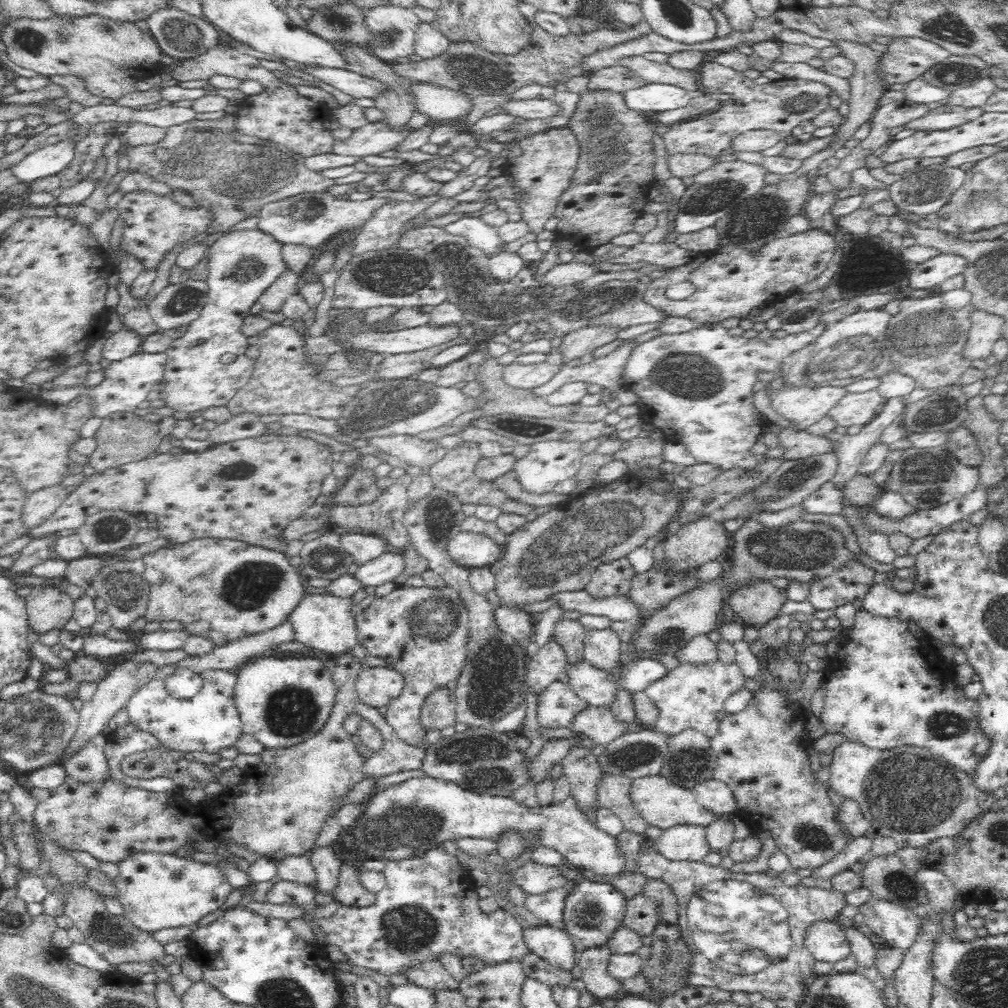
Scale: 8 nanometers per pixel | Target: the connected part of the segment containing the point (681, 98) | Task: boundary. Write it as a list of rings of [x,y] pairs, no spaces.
[[[646,83],[640,88],[623,92],[626,106],[636,112],[666,112],[688,104],[686,90],[670,84]]]

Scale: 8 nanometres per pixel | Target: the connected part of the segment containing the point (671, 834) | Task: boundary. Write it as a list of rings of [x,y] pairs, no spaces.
[[[688,824],[663,830],[654,848],[670,861],[701,862],[710,853],[705,827]]]

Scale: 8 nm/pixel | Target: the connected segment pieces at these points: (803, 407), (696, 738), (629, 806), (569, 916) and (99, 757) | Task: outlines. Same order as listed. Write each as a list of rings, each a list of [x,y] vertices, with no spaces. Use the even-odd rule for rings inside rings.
[[[784,385],[783,388],[773,395],[770,395],[771,406],[780,416],[784,416],[786,420],[789,420],[793,424],[795,431],[806,431],[812,424],[816,424],[820,418],[829,414],[829,410],[834,408],[844,396],[847,391],[844,388],[833,387],[790,387],[790,385]]]
[[[689,729],[672,735],[668,744],[668,751],[659,776],[666,778],[682,788],[693,790],[696,784],[712,778],[716,769],[717,757],[711,748],[711,740],[696,730]]]
[[[603,773],[597,785],[598,806],[607,808],[618,816],[626,832],[636,832],[646,837],[649,824],[636,812],[634,803],[630,801],[630,786],[632,781],[622,775]]]
[[[586,879],[566,896],[563,925],[572,939],[585,949],[607,946],[609,936],[623,924],[622,920],[626,916],[626,904],[624,893],[616,887],[610,886],[610,883],[598,884],[598,882],[588,882]]]
[[[106,734],[90,738],[72,759],[62,764],[67,775],[80,782],[106,781],[111,777],[105,756],[108,747]]]

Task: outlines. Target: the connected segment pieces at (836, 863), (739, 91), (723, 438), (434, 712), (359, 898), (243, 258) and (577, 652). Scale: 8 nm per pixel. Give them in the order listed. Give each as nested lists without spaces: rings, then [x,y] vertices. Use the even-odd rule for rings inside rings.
[[[866,835],[852,838],[838,856],[818,869],[814,869],[812,877],[829,879],[833,874],[847,871],[848,867],[858,863],[864,855],[869,853],[872,846],[873,840]]]
[[[711,59],[704,61],[697,70],[702,72],[700,78],[702,78],[704,88],[710,88],[708,91],[714,94],[718,92],[732,94],[732,104],[719,106],[718,109],[700,118],[669,126],[669,130],[662,135],[662,140],[668,154],[678,154],[679,152],[680,154],[706,154],[712,157],[726,156],[726,154],[732,154],[734,151],[732,140],[738,134],[742,134],[742,132],[754,129],[775,130],[787,136],[800,122],[804,122],[805,120],[812,121],[820,112],[824,112],[829,107],[828,100],[830,100],[829,94],[832,92],[832,89],[821,82],[802,79],[780,79],[759,85],[743,75],[743,73],[721,66]]]
[[[706,323],[690,332],[680,332],[680,334],[663,334],[640,343],[630,352],[623,375],[624,387],[634,391],[639,402],[650,406],[651,427],[663,432],[663,440],[684,443],[696,462],[711,464],[721,468],[721,472],[728,472],[732,468],[753,469],[762,463],[766,456],[752,453],[752,446],[762,434],[762,427],[770,424],[763,414],[760,412],[756,414],[758,410],[754,407],[756,389],[753,388],[758,386],[758,374],[771,372],[774,375],[786,356],[802,350],[806,344],[818,338],[824,332],[824,328],[826,326],[818,324],[815,328],[797,334],[790,334],[784,338],[772,336],[767,340],[736,336],[723,328],[720,323]]]
[[[447,688],[430,692],[422,704],[421,724],[428,731],[442,730],[457,724],[454,693]]]
[[[345,863],[341,866],[338,875],[338,884],[334,889],[334,900],[345,905],[358,908],[373,905],[377,900],[377,895],[368,892],[359,879],[360,868],[347,866]]]
[[[240,230],[218,238],[208,252],[208,286],[207,306],[202,310],[197,320],[191,322],[184,329],[184,335],[174,339],[165,350],[167,363],[162,384],[160,384],[160,399],[168,408],[175,411],[188,412],[196,415],[212,406],[226,408],[232,398],[248,384],[252,377],[255,360],[246,357],[248,348],[247,336],[242,333],[245,319],[250,315],[250,309],[259,302],[266,289],[275,284],[275,281],[287,270],[282,257],[282,244],[272,236],[259,230]]]
[[[559,619],[551,638],[561,644],[567,656],[567,664],[573,665],[580,662],[583,658],[583,640],[586,629],[579,620]]]

